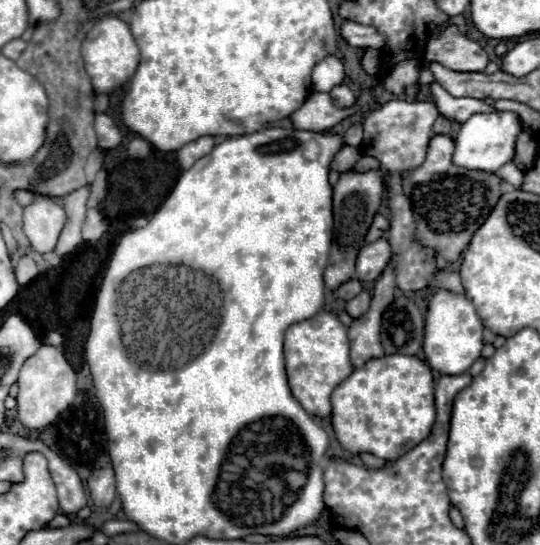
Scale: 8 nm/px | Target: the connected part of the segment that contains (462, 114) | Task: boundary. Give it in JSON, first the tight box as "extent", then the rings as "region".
{"extent":[430,83,494,125],"region":[[[432,83],[430,91],[436,99],[436,107],[438,107],[440,115],[450,119],[450,121],[456,121],[460,125],[474,113],[494,111],[492,105],[486,105],[484,101],[478,101],[478,99],[472,99],[472,97],[452,97],[438,83]]]}

